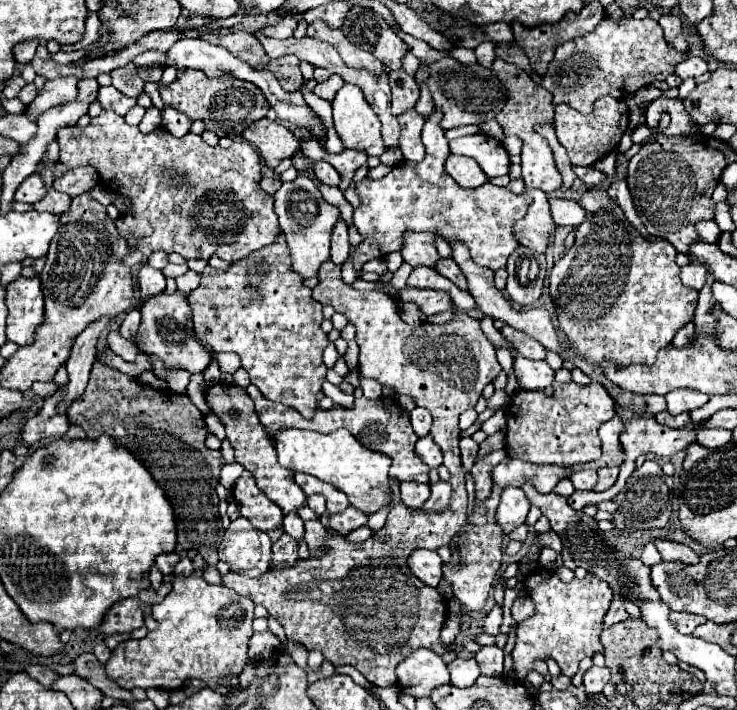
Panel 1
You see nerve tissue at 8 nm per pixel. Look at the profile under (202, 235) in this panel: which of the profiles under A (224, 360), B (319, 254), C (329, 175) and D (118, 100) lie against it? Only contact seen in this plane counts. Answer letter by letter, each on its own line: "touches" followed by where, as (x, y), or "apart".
A: apart
B: touches (276, 213)
C: apart
D: touches (113, 111)

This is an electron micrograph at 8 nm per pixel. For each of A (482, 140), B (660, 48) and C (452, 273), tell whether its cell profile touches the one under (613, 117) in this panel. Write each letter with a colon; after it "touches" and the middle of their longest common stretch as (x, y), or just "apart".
A: apart
B: touches (592, 105)
C: apart

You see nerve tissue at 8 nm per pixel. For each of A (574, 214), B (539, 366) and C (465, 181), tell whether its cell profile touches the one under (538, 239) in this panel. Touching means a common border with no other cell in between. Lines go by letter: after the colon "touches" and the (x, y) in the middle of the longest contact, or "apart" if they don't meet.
A: touches (551, 213)
B: apart
C: apart

